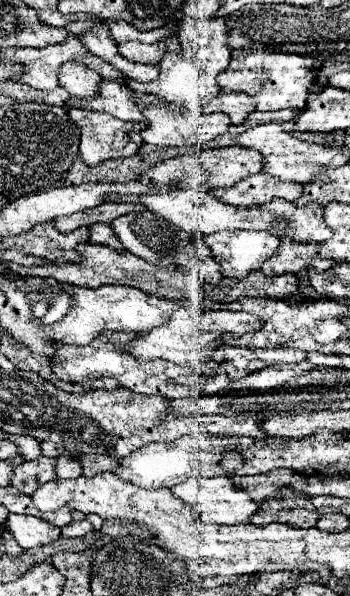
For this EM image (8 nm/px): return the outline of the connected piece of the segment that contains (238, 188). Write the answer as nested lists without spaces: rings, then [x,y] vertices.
[[[259,172],[231,186],[231,204],[245,208],[245,206],[255,206],[255,202],[265,204],[275,198],[285,198],[289,202],[295,202],[297,198],[301,198],[301,194],[303,194],[303,184],[277,180],[275,176]]]

